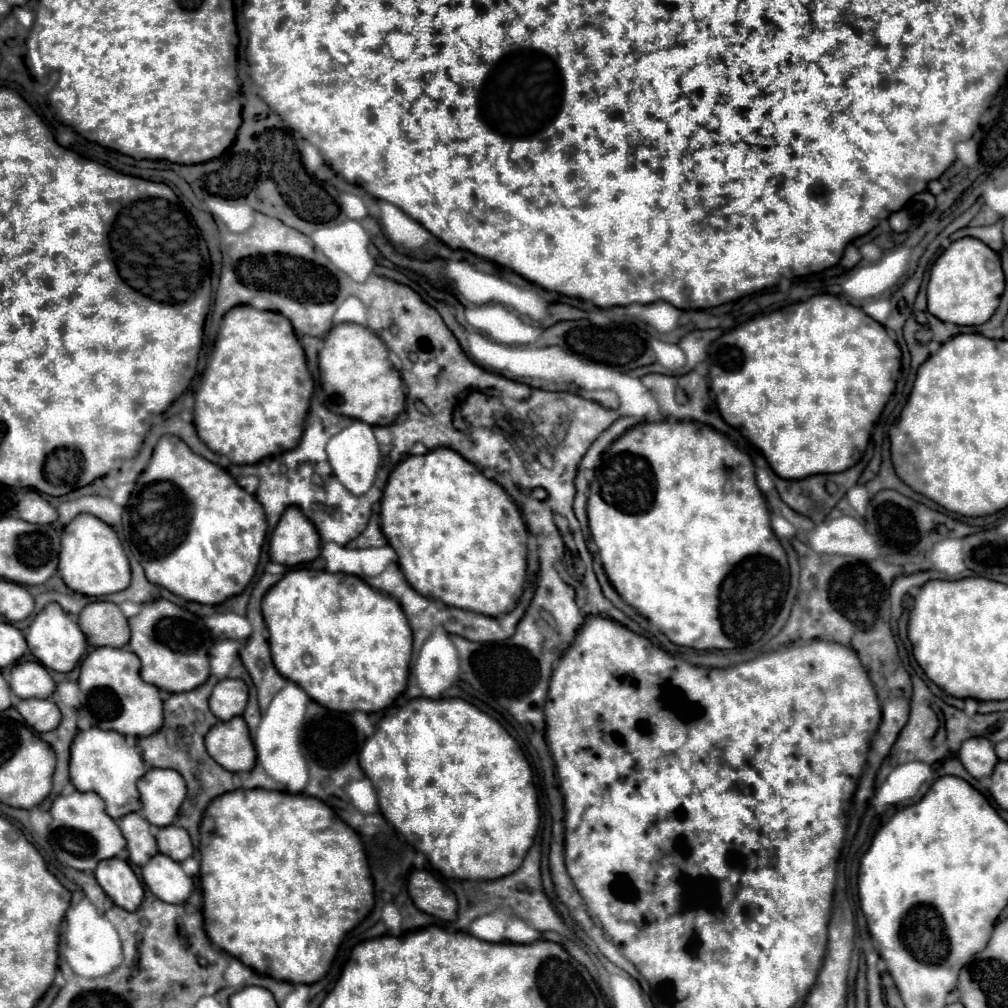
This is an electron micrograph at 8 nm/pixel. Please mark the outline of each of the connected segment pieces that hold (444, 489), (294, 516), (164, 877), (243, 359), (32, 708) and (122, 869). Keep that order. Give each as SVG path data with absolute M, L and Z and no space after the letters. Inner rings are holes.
M436 448L422 456L408 456L408 460L404 458L390 476L392 480L388 478L382 496L382 534L398 554L404 576L408 570L406 578L412 588L446 606L472 610L484 616L498 616L512 610L522 596L522 586L526 582L528 530L506 490L494 480L488 480L472 462L448 448Z
M288 506L270 538L272 562L298 566L316 560L320 556L320 550L322 540L320 536L316 536L316 526L312 524L312 520L308 520L304 512L300 512L300 508Z
M156 854L142 868L142 880L156 898L168 904L182 904L192 892L192 878L164 854Z
M236 306L224 316L210 364L202 374L194 404L194 426L200 440L212 452L228 456L232 464L256 464L262 458L296 448L304 430L304 418L312 392L314 382L306 368L306 356L290 320L278 312Z
M20 700L16 706L26 724L36 732L50 732L60 724L60 710L52 700Z
M112 858L102 860L94 872L96 882L106 892L106 896L120 908L132 912L140 906L144 890L126 860Z

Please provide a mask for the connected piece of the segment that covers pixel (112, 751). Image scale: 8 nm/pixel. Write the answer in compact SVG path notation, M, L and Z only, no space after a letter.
M96 726L88 730L80 730L76 734L76 740L72 740L72 760L70 760L70 780L80 792L96 792L106 802L108 816L122 818L130 812L138 812L142 808L136 792L136 780L144 776L146 768L142 762L142 756L136 748L128 746L124 736L118 732L100 730Z

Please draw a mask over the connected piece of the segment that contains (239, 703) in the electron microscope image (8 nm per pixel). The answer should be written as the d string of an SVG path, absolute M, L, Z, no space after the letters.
M220 680L210 696L210 710L212 714L222 720L228 722L234 716L242 716L244 708L248 702L248 686L242 680Z

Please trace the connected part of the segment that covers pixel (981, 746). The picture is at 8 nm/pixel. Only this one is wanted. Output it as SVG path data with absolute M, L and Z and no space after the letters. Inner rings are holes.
M970 738L960 748L960 762L974 778L984 778L992 774L992 768L998 764L994 746L986 738Z

